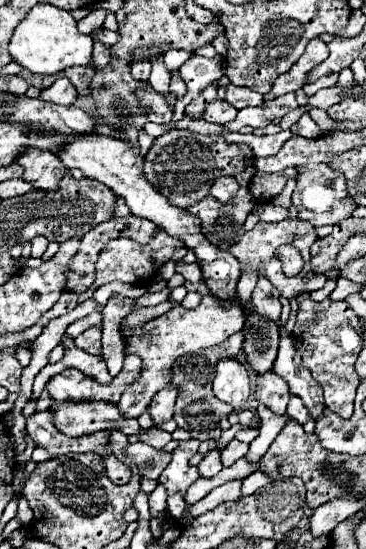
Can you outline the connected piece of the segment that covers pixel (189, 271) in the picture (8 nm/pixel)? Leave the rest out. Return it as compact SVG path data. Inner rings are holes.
M179 262L177 264L177 272L181 272L185 276L185 280L191 282L191 284L205 284L203 270L201 270L201 266L197 262L195 264L183 264L183 262Z

